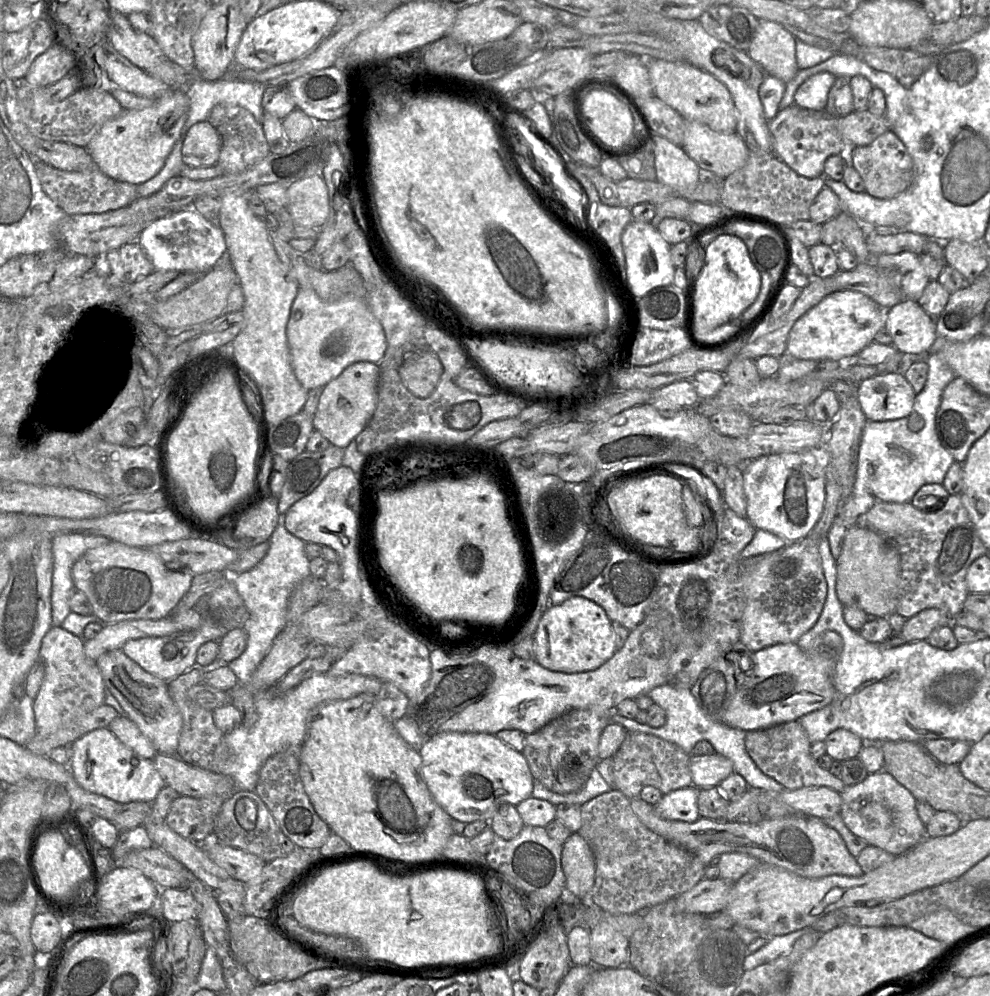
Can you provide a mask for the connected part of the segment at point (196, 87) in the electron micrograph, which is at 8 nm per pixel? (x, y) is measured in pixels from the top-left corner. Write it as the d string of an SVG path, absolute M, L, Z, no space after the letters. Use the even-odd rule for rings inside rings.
M228 76L218 81L193 81L186 89L189 110L182 136L194 124L207 121L212 109L218 104L236 105L248 110L263 127L264 91L265 86L260 83L232 79Z

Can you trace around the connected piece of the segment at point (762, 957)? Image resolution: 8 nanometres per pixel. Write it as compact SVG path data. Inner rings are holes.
M811 927L770 938L763 947L746 956L744 961L745 971L754 969L759 965L771 962L788 954L791 952L796 940L808 931L811 931Z

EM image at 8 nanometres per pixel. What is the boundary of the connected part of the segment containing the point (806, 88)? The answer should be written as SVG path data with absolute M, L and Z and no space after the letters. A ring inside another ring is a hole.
M829 72L810 76L795 92L794 105L812 111L824 111L835 81L836 76Z

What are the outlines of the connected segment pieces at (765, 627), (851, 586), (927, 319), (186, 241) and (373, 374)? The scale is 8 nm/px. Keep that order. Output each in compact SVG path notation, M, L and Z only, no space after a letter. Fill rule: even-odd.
M829 460L824 508L811 532L800 541L762 555L749 569L746 567L746 606L740 620L740 642L752 652L776 644L796 643L817 622L827 597L818 547L821 539L827 538L835 516L840 515L842 504L842 491Z
M849 527L837 559L836 594L842 606L857 606L870 617L888 617L896 612L899 598L900 556L876 532Z
M903 299L884 310L892 345L902 353L926 355L936 339L936 323L917 301Z
M187 208L151 222L139 235L137 243L144 249L157 271L207 272L227 251L223 231L193 208Z
M356 362L323 387L313 416L314 430L319 431L331 445L346 448L367 426L377 407L380 366L372 362Z

